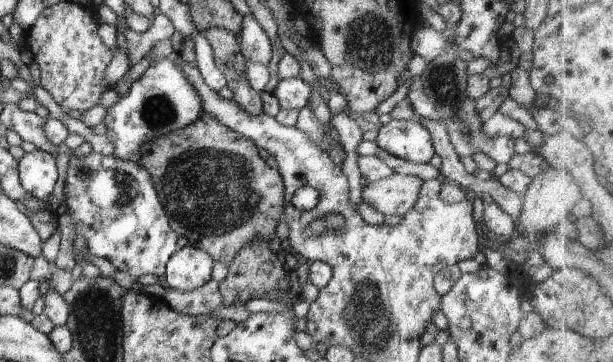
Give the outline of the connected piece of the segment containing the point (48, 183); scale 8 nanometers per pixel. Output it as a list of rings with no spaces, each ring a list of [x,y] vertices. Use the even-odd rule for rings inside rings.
[[[37,149],[18,160],[19,180],[28,195],[48,203],[58,181],[56,156]]]

